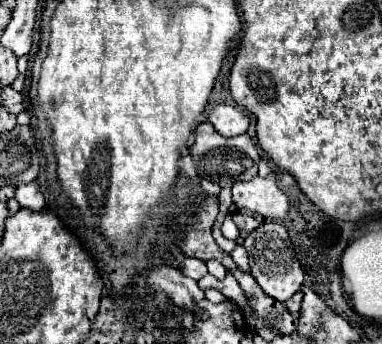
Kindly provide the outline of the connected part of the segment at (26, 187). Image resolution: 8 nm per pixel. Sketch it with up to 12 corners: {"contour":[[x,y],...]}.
{"contour":[[36,182],[20,184],[16,200],[36,212],[44,208],[44,196]]}

